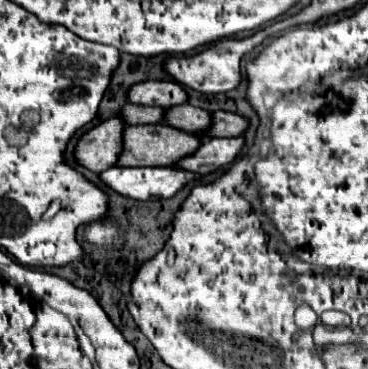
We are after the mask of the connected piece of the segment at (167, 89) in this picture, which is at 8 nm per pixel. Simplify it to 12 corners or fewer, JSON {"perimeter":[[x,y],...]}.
{"perimeter":[[173,80],[131,86],[129,100],[143,106],[187,104]]}

